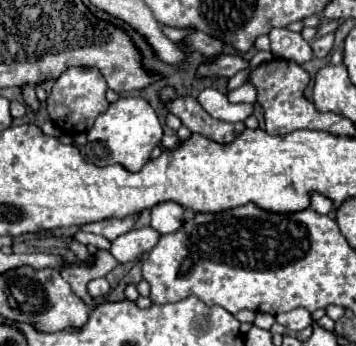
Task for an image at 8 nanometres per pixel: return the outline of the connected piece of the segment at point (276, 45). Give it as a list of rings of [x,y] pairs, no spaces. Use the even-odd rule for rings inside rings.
[[[272,29],[268,33],[270,43],[272,43],[272,55],[274,57],[282,57],[282,59],[290,59],[296,63],[306,63],[312,59],[312,49],[310,43],[302,39],[300,33],[294,33],[290,29]]]

